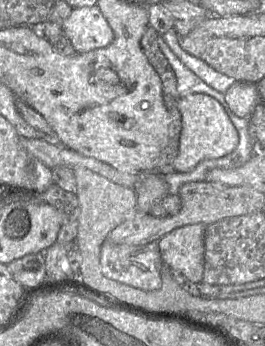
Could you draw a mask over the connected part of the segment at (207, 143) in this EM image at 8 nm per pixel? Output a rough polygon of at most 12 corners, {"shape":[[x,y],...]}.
{"shape":[[179,99],[177,173],[230,154],[238,132],[223,106]]}

